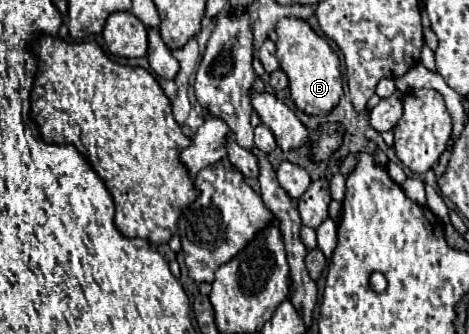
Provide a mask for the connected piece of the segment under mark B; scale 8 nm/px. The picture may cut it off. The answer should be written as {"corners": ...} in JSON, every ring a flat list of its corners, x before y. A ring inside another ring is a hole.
{"corners":[[282,18,276,26,276,36,276,56,288,76,290,98,296,108,314,116,328,114,342,96,342,72,336,52,300,18]]}

